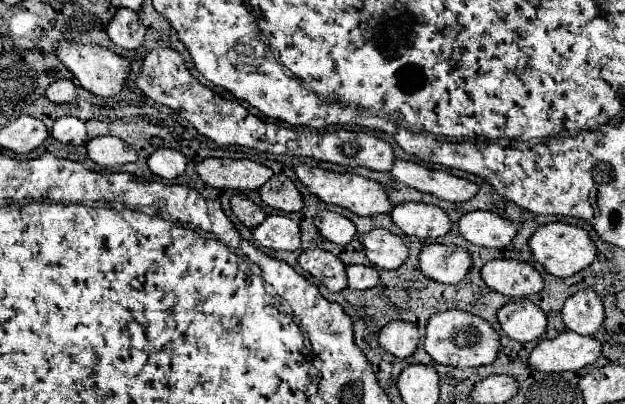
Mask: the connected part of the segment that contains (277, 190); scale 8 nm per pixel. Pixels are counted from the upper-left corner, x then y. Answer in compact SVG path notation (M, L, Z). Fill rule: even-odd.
M276 174L272 176L272 180L268 180L260 190L260 200L266 202L268 206L282 210L282 212L296 212L302 210L302 196L296 190L296 186L292 184L290 178L286 178L284 174Z

